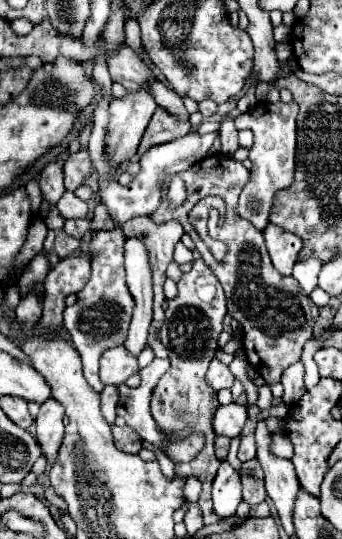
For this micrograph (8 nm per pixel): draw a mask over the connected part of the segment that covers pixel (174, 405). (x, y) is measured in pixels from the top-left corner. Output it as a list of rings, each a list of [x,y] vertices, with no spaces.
[[[201,258],[195,260],[191,272],[181,274],[177,288],[179,294],[173,300],[169,300],[169,308],[165,310],[165,324],[161,328],[161,342],[169,350],[171,368],[159,380],[151,396],[151,414],[157,420],[159,428],[167,432],[175,432],[177,436],[179,432],[183,436],[191,430],[205,434],[207,444],[199,452],[199,456],[187,464],[175,464],[175,472],[183,476],[195,476],[203,484],[199,504],[211,504],[211,482],[221,464],[219,458],[215,456],[215,430],[211,428],[211,420],[221,404],[217,400],[217,392],[207,384],[205,374],[211,358],[215,356],[217,338],[223,330],[223,318],[227,314],[225,294],[219,280],[211,272],[211,268],[207,268],[207,262],[203,262]]]

